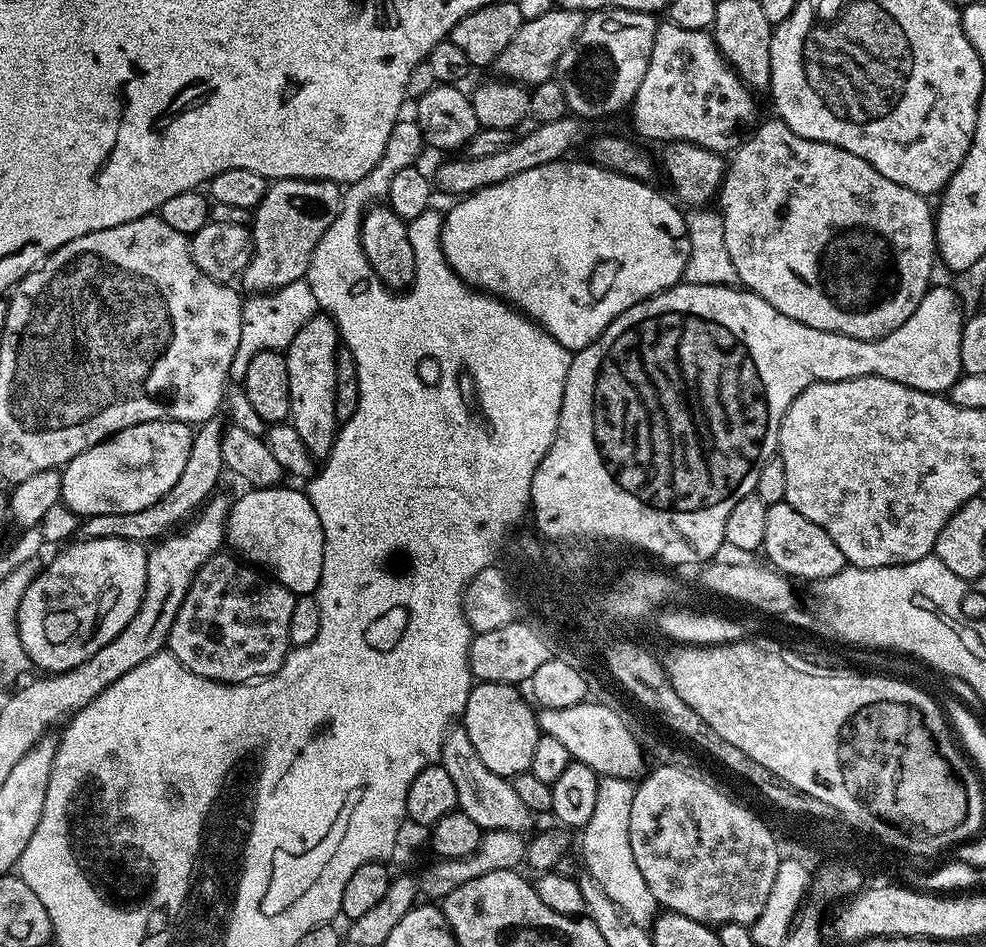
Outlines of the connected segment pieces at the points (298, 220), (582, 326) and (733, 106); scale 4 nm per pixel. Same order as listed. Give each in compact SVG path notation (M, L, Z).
M274 180L269 183L266 198L252 212L250 231L252 234L252 256L248 265L240 273L239 283L244 283L243 291L248 294L267 293L278 290L295 280L307 277L310 258L314 254L314 246L318 246L318 238L330 230L330 222L338 218L338 210L342 206L345 193L341 185L329 180Z
M565 158L550 162L546 166L534 166L534 170L514 174L514 178L506 178L506 182L498 182L494 186L471 192L468 196L457 199L453 203L456 205L444 216L444 229L440 241L446 254L446 262L463 278L465 284L486 292L497 300L505 301L513 308L519 308L525 316L529 316L541 328L545 328L561 346L575 354L590 346L590 342L597 340L606 330L606 326L610 326L610 322L618 318L618 314L681 283L684 280L687 258L691 252L685 213L683 211L680 213L681 209L667 195L664 197L662 193L655 192L651 188L653 186L651 183L633 180L631 176L624 176L620 172L611 172L608 168L601 168L599 164L593 164L587 159L584 159L585 161L572 159Z
M664 22L656 29L654 50L650 50L650 66L646 66L646 78L642 78L642 86L638 86L638 94L632 99L630 105L632 128L641 136L641 138L639 137L641 141L660 140L659 142L667 142L670 140L690 140L693 142L712 142L708 140L720 140L720 145L718 145L719 151L728 154L737 147L738 139L736 140L736 135L739 134L740 127L756 112L756 104L752 101L752 96L754 96L753 89L744 83L744 79L741 78L740 75L732 69L732 65L724 59L724 56L720 53L720 48L716 44L716 39L712 37L711 31L686 30L686 26L678 26L671 22Z

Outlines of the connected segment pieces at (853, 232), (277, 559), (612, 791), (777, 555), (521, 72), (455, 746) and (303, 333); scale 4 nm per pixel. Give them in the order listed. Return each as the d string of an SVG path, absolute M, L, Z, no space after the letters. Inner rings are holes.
M779 118L771 119L766 121L745 144L743 141L731 153L718 193L718 211L725 230L727 253L734 262L739 283L748 291L766 298L766 302L770 302L774 310L786 314L786 318L794 318L794 322L814 326L814 330L846 334L850 338L863 340L877 340L898 330L898 326L902 326L902 322L906 322L906 318L914 314L914 310L922 302L922 298L933 283L932 263L937 263L938 260L933 205L928 205L929 201L914 190L906 190L906 186L898 186L898 182L890 182L890 178L882 178L882 174L878 174L878 170L874 170L870 162L858 158L858 154L850 154L850 150L842 150L833 144L802 138L794 134L794 130L786 126L786 122L782 122Z
M284 487L244 490L237 500L233 499L228 509L226 540L230 548L232 544L231 551L243 557L249 565L263 570L271 579L286 586L296 596L310 596L319 588L322 578L322 562L324 561L322 522L301 489L299 492L296 488Z
M613 776L601 779L598 786L598 802L594 802L594 814L588 825L582 829L581 836L584 837L581 840L579 837L578 852L580 848L579 855L582 857L587 875L592 876L594 882L598 882L602 890L606 890L606 894L610 894L610 900L619 906L636 925L649 927L658 914L658 905L654 896L650 894L650 886L646 886L646 878L642 878L642 870L638 870L634 862L634 850L630 850L630 805L634 802L635 793L636 784L632 780Z
M786 503L769 504L766 510L766 538L762 549L768 555L767 563L777 572L783 572L789 578L800 580L816 580L823 582L846 567L842 550L834 543L834 538L822 530L822 526L814 526L810 518L802 518L798 510Z
M554 6L546 14L524 21L518 34L514 34L510 46L506 46L506 50L502 50L502 54L496 60L495 71L500 71L497 73L509 81L519 82L525 86L541 84L553 79L562 54L566 54L566 50L582 30L584 18L585 13L583 12Z
M463 726L449 728L440 751L439 763L444 765L446 774L450 774L454 790L458 790L459 811L464 812L480 829L527 833L527 828L534 820L534 813L526 810L526 806L519 800L509 777L494 774L494 770L490 770L486 762L478 758L470 742L470 734L466 734Z
M317 314L294 334L293 341L284 352L286 374L290 378L290 423L294 430L298 430L298 438L302 438L306 450L310 450L318 462L328 459L338 431L336 354L340 343L340 333L331 316Z

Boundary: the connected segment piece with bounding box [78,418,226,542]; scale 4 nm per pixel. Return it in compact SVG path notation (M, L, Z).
M213 418L204 421L198 430L193 431L190 458L186 458L186 470L182 470L178 482L174 482L174 486L170 486L170 490L165 496L158 498L154 506L146 506L146 510L134 510L134 514L98 514L87 517L79 525L79 535L85 540L122 538L137 542L156 542L177 526L183 525L217 491L216 483L219 482L220 475L225 475L226 469L222 458L225 427L225 421Z

